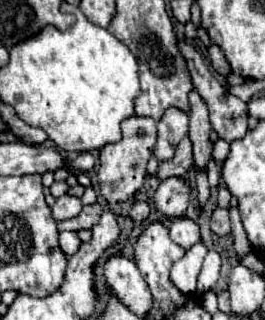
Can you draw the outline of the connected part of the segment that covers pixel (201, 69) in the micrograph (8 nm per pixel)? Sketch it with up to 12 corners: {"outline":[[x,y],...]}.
{"outline":[[178,43],[194,89],[220,139],[248,131],[246,103],[206,67],[198,51]]}

